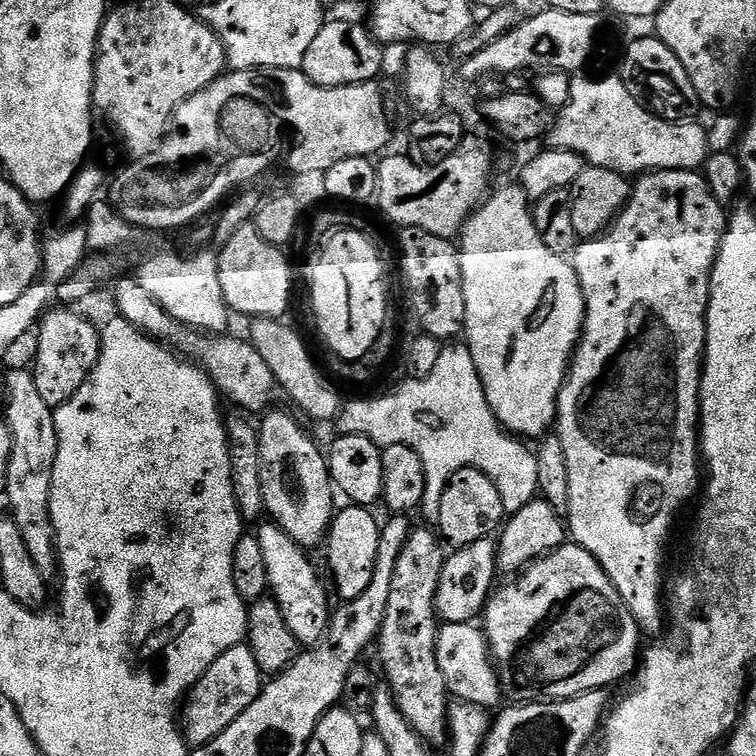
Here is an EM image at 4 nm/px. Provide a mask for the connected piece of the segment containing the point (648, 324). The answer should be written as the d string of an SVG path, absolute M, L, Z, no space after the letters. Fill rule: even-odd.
M658 169L647 171L631 185L628 203L624 205L619 216L612 221L610 227L603 234L585 239L576 245L576 251L571 257L570 263L575 268L582 294L584 295L584 330L580 334L580 343L576 345L575 352L572 353L572 362L568 366L568 374L564 377L564 385L560 391L560 397L556 400L556 422L555 431L562 438L562 446L566 449L566 467L570 474L570 502L566 513L566 524L570 529L570 536L581 548L585 548L590 554L594 554L597 561L602 566L604 573L614 582L614 588L626 602L626 606L640 624L641 633L665 631L666 624L666 600L660 597L664 592L664 551L668 548L668 535L672 532L672 527L676 524L676 519L680 516L680 511L692 500L692 495L699 493L702 488L702 453L700 450L700 375L704 372L704 347L708 345L708 303L710 302L710 282L712 281L712 267L716 261L716 255L720 249L720 243L724 237L724 229L728 226L729 217L726 215L725 205L720 204L718 198L711 192L711 188L699 171L690 169Z

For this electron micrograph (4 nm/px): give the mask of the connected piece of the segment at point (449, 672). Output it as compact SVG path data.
M444 622L438 634L438 670L442 670L442 678L446 678L448 691L457 701L467 704L478 704L492 710L502 700L500 673L496 671L492 659L492 651L488 649L488 637L479 623Z

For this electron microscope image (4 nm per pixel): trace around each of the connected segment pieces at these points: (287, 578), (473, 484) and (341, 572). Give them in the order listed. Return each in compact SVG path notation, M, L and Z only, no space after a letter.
M275 522L267 523L261 523L261 528L255 529L254 535L266 558L271 595L280 604L282 618L286 618L286 626L290 626L290 630L296 635L296 641L302 646L318 644L328 631L334 611L333 605L328 605L329 585L326 580L324 585L319 570L312 565L312 560L308 557L311 555L304 547L294 542L294 538L290 538L290 534L286 534L286 530L279 528Z
M476 468L458 470L458 474L451 476L448 485L439 495L442 498L442 508L438 532L449 545L452 543L453 549L489 539L506 519L502 494L498 494L498 486L485 472L479 472Z
M347 506L332 517L332 527L328 529L326 549L328 548L328 568L332 571L331 583L341 601L357 600L365 593L374 578L378 562L378 542L380 541L381 521L371 516L364 506Z

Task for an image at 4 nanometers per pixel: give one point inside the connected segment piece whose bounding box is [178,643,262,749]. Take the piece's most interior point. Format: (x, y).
(234, 681)

